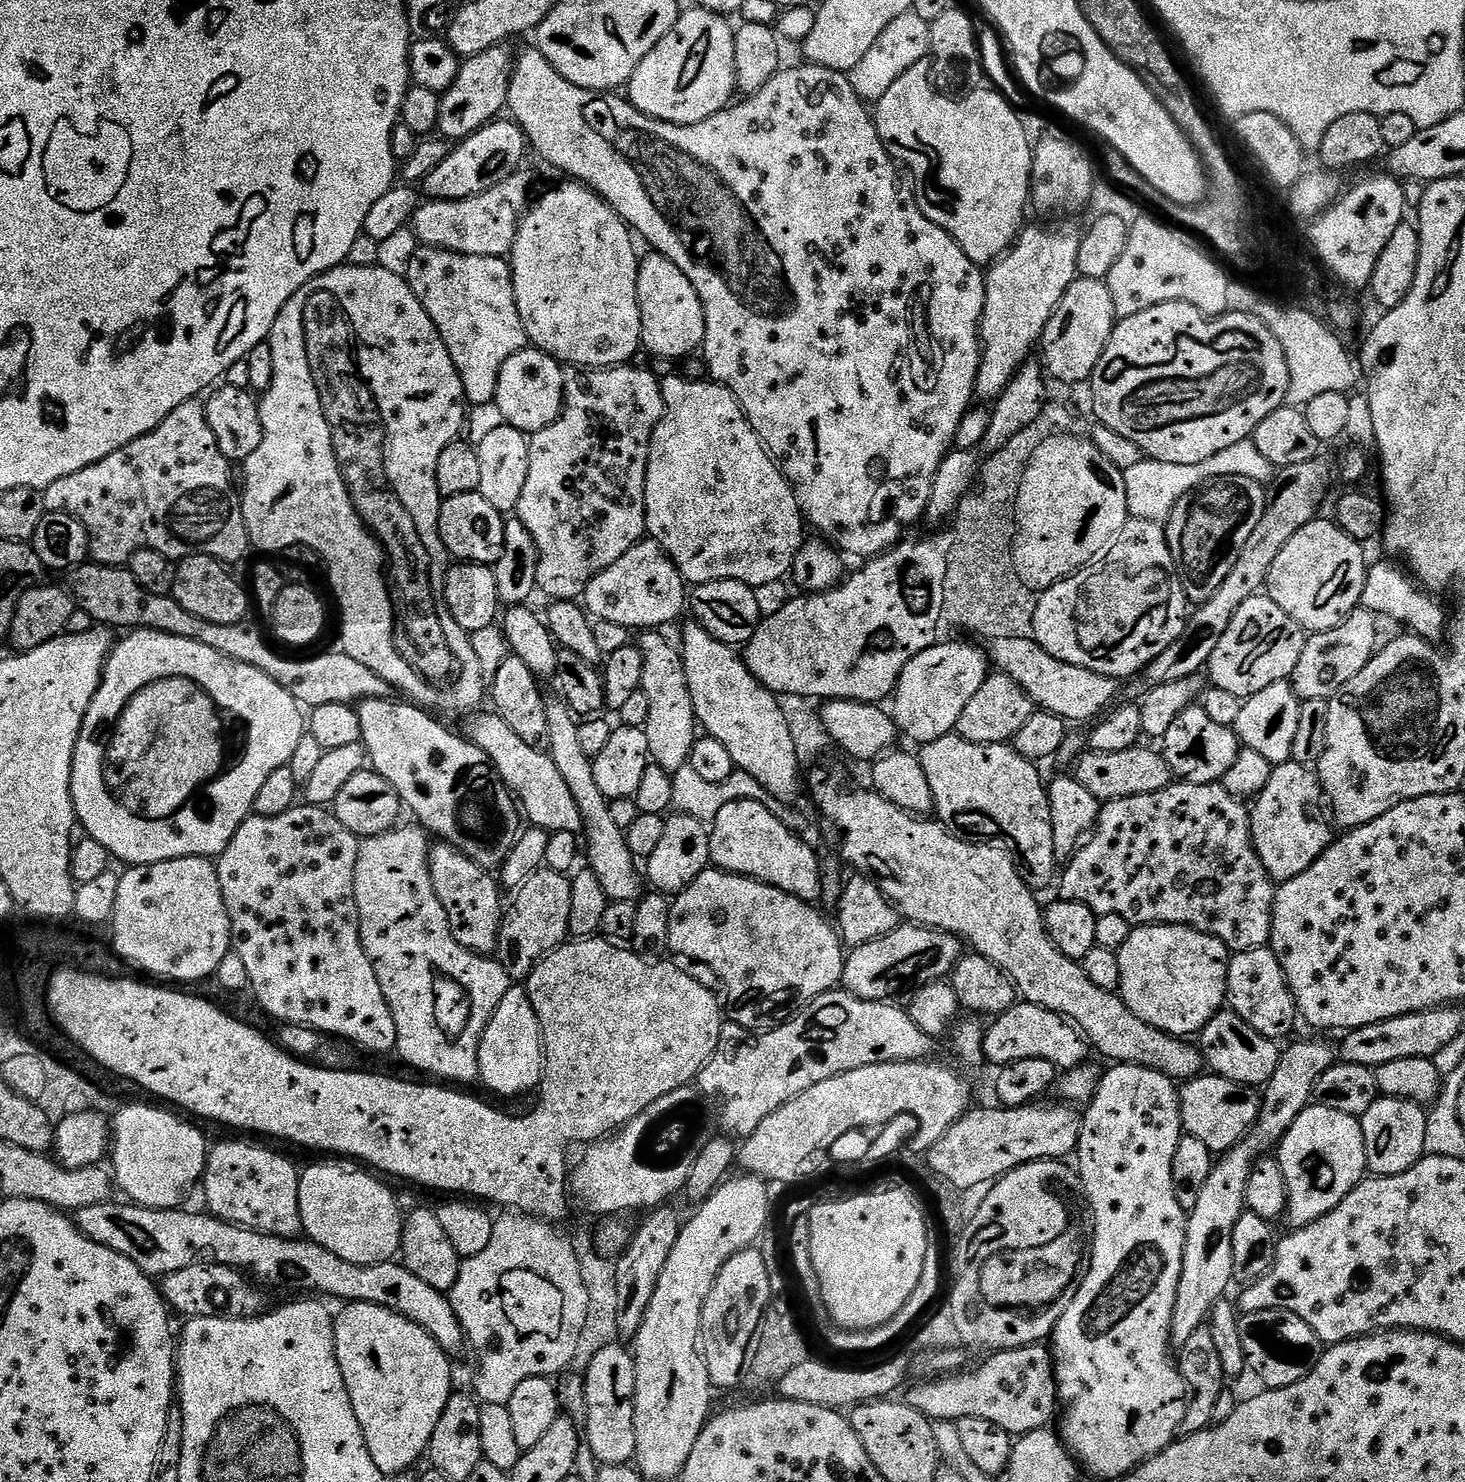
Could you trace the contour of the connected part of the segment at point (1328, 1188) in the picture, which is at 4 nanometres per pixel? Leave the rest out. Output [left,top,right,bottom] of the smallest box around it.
[1278,1102,1368,1230]

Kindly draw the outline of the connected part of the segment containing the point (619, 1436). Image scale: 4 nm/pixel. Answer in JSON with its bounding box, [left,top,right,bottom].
[583,1344,636,1466]

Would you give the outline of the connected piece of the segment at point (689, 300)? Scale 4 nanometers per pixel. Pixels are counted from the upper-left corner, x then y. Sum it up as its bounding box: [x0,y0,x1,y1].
[638,254,706,360]

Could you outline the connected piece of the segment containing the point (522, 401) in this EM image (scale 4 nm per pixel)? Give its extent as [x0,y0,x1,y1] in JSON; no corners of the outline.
[494,346,564,434]

